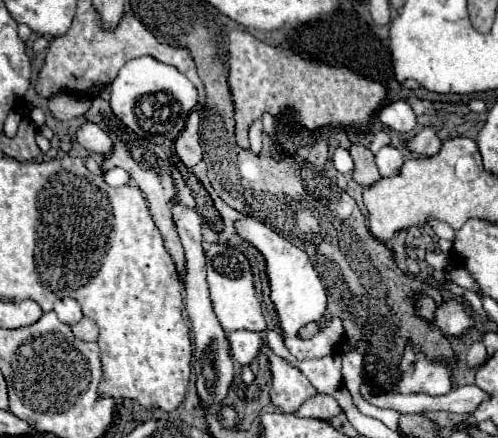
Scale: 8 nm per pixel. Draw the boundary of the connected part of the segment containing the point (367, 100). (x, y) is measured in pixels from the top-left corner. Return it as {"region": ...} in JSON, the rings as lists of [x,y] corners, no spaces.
{"region":[[[233,29],[229,33],[229,85],[235,101],[235,131],[241,147],[249,147],[247,131],[253,119],[265,111],[279,115],[281,109],[291,107],[299,123],[309,131],[325,126],[365,129],[385,99],[385,87],[381,83],[359,77],[347,67],[313,63],[291,49],[271,47],[245,29]]]}

